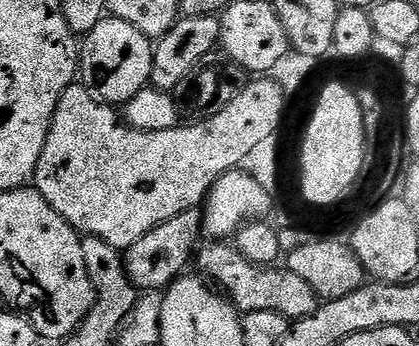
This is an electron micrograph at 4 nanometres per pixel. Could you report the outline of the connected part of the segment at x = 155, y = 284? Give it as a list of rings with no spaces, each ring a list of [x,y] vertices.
[[[198,209],[180,213],[176,217],[172,217],[172,221],[152,229],[144,237],[140,237],[140,241],[136,241],[136,245],[125,248],[124,266],[130,278],[130,284],[142,293],[169,288],[170,284],[185,272],[182,270],[192,263],[199,250],[198,238],[201,240],[204,235],[202,217],[203,212]]]

